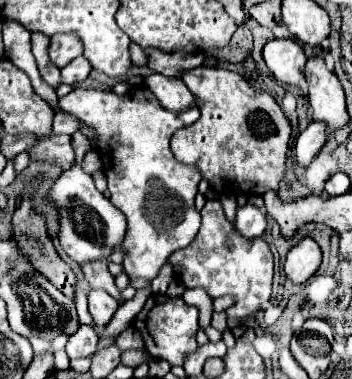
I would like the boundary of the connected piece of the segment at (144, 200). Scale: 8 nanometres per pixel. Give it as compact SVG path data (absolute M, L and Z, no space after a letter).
M141 84L139 88L131 88L125 96L117 96L111 90L73 90L69 96L59 98L59 106L71 114L75 114L81 122L95 128L97 134L97 152L103 160L103 170L109 182L111 202L127 216L127 234L125 242L121 244L123 250L127 250L127 258L123 260L123 268L131 278L145 278L153 280L161 266L169 260L169 256L185 248L199 232L201 216L195 210L195 194L197 184L201 180L199 172L195 168L187 168L179 164L171 150L169 140L175 130L193 124L199 120L199 108L189 108L187 112L173 114L155 102L155 96L151 96L151 90Z

